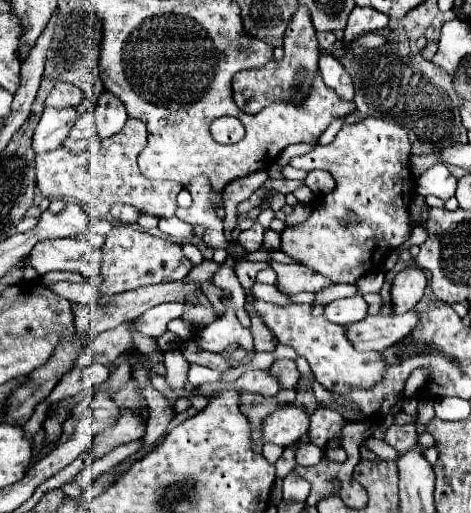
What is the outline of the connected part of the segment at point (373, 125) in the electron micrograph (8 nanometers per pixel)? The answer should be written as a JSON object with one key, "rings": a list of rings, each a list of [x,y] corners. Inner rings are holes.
{"rings":[[[363,119],[355,125],[341,127],[341,131],[337,133],[333,143],[317,145],[307,155],[293,157],[289,163],[291,167],[295,167],[295,169],[311,167],[311,169],[329,171],[335,177],[337,187],[331,195],[321,197],[321,205],[317,205],[313,209],[313,215],[309,217],[309,221],[305,225],[287,227],[283,231],[281,251],[291,255],[295,261],[323,273],[333,283],[355,283],[367,271],[377,269],[383,255],[387,251],[393,251],[399,245],[403,245],[411,233],[407,209],[409,209],[409,203],[415,193],[415,179],[409,169],[409,155],[411,155],[411,151],[409,151],[407,131],[401,125],[393,125],[393,123],[387,123],[381,119]],[[347,209],[353,209],[357,213],[357,217],[361,219],[361,223],[351,223]],[[341,219],[345,219],[347,225],[341,225],[339,223]]]}

